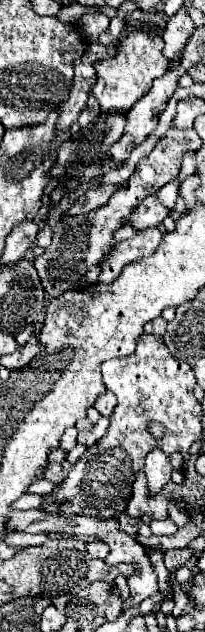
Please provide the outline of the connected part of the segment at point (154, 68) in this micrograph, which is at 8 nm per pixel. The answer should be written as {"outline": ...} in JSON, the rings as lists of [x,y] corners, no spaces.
{"outline":[[[134,30],[132,34],[120,40],[118,54],[114,58],[106,58],[94,64],[98,80],[92,88],[92,94],[96,96],[102,114],[126,114],[146,92],[150,92],[152,82],[170,70],[170,60],[162,54],[162,48],[164,40],[160,36]]]}

